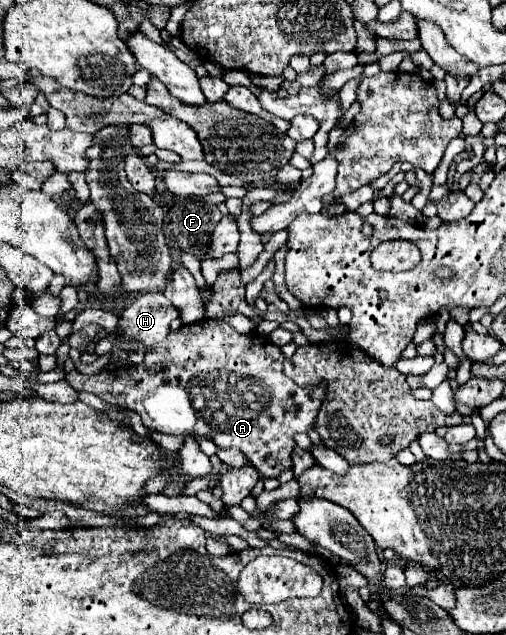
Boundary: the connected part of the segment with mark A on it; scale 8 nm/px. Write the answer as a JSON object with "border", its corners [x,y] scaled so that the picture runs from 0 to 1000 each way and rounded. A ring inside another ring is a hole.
{"border":[[[401,502],[338,521],[322,537],[322,553],[314,553],[314,543],[306,543],[302,553],[287,556],[283,572],[267,575],[255,584],[239,584],[227,597],[215,594],[211,584],[200,584],[192,591],[140,584],[128,591],[128,600],[73,603],[65,606],[65,613],[77,625],[109,635],[152,631],[144,613],[176,616],[215,635],[215,657],[239,663],[243,669],[255,669],[255,660],[235,650],[243,641],[223,638],[247,638],[271,647],[283,669],[302,679],[338,685],[393,685],[417,691],[433,707],[472,707],[520,751],[551,751],[559,742],[579,735],[575,717],[583,704],[583,685],[611,682],[623,672],[626,650],[642,631],[642,603],[630,603],[623,609],[591,609],[583,600],[563,594],[559,569],[563,562],[555,556],[555,546],[540,543],[528,528],[516,528],[508,521],[480,528],[433,502]]]}

